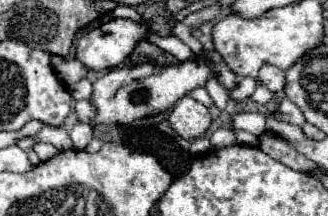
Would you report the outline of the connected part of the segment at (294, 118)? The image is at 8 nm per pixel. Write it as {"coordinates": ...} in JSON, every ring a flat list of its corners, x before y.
{"coordinates":[[286,97,280,101,278,111,280,111,280,119,286,121,286,123,292,123,292,125,304,125,306,123,302,111,290,99,286,99]]}

